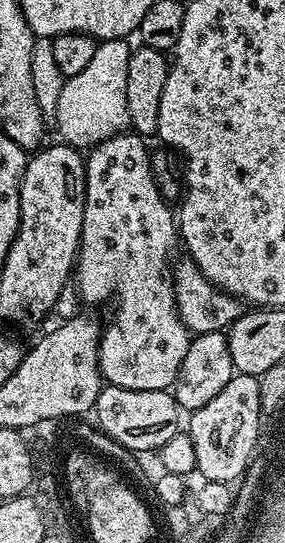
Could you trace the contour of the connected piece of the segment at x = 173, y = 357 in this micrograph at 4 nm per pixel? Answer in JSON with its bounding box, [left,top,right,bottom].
[75,132,191,390]

